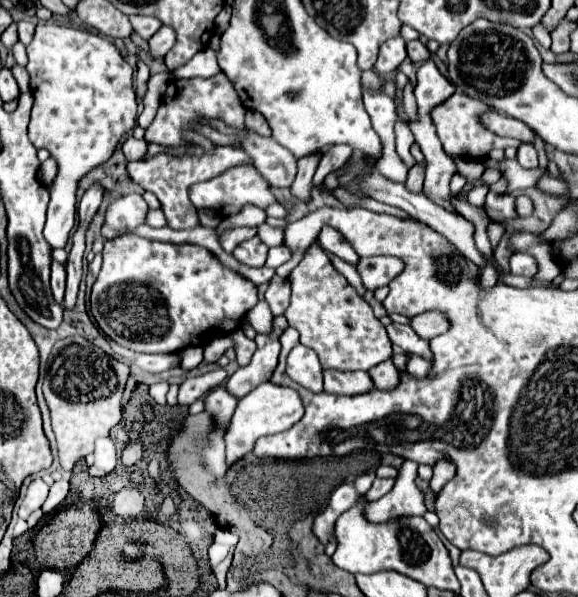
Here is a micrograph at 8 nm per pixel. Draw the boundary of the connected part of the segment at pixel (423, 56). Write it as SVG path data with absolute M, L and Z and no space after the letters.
M409 41L407 43L407 55L411 61L427 61L431 53L421 41Z

